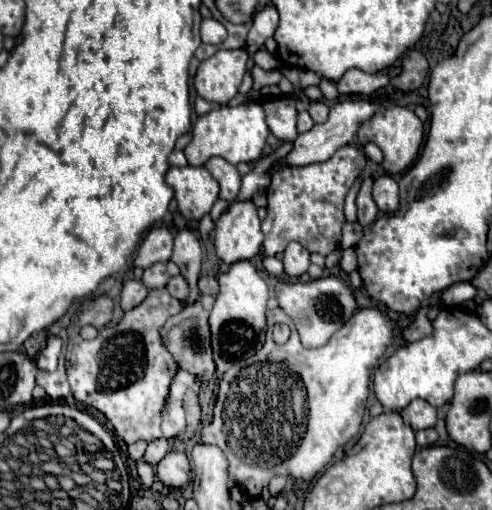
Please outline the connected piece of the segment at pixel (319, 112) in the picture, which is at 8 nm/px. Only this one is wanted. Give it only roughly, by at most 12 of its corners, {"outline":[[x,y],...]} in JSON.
{"outline":[[314,101],[308,109],[316,123],[328,119],[328,107],[324,101]]}

